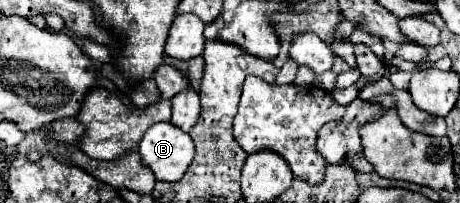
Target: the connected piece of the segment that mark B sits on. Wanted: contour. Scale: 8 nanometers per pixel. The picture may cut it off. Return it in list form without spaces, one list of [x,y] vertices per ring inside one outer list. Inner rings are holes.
[[[156,123],[142,137],[138,153],[156,181],[180,181],[194,159],[194,143],[188,133],[172,123]]]

